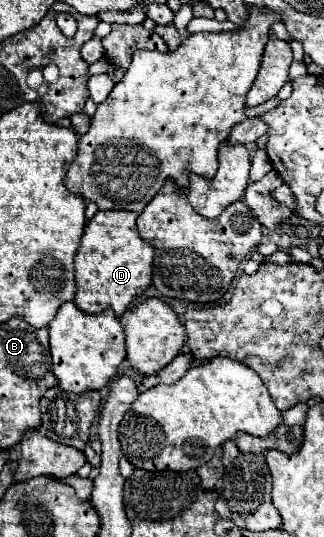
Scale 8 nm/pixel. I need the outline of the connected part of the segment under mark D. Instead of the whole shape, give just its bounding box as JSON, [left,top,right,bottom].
[76,211,154,317]

